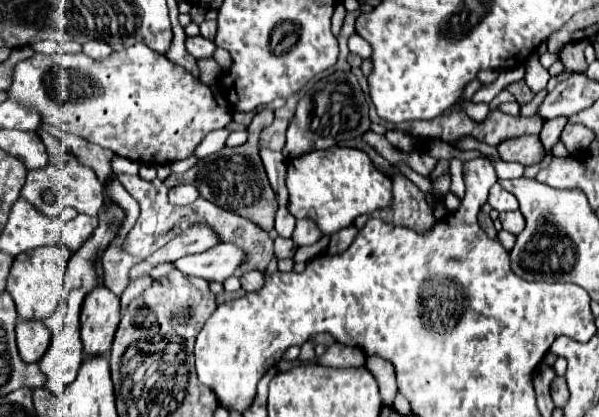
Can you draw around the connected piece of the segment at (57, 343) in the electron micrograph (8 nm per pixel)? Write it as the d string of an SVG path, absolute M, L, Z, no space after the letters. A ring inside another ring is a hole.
M110 206L104 208L100 212L100 224L98 230L94 232L94 236L76 252L72 254L70 262L68 262L68 270L66 270L66 278L64 278L64 290L62 290L62 300L56 308L56 312L44 320L44 324L52 330L52 344L46 350L46 354L42 356L42 360L38 362L42 374L46 376L46 384L44 388L54 394L56 398L62 398L66 392L66 386L70 386L70 382L74 382L74 376L78 376L78 370L84 362L84 350L82 350L82 342L80 342L80 312L84 296L94 290L96 286L96 272L94 272L94 258L102 248L108 248L114 240L114 236L118 236L118 230L122 226L124 220L124 212L118 206Z

